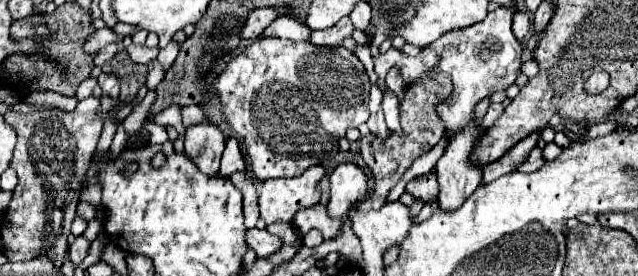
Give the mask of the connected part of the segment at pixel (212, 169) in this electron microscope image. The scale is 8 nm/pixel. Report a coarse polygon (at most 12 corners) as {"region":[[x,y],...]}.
{"region":[[211,121],[187,127],[185,153],[219,173],[223,133]]}

